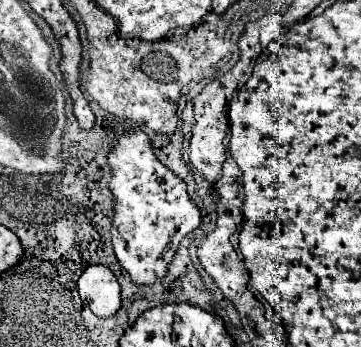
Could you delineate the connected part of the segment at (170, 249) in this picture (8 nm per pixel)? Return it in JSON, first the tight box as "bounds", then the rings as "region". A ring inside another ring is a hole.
{"bounds":[108,130,200,286],"region":[[[142,130],[124,134],[110,152],[108,162],[112,166],[110,190],[116,200],[112,228],[116,258],[134,284],[150,286],[166,276],[182,238],[200,226],[200,210],[190,202],[186,184],[156,160]]]}

